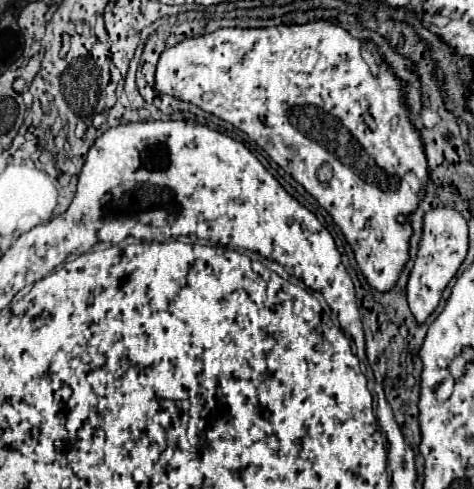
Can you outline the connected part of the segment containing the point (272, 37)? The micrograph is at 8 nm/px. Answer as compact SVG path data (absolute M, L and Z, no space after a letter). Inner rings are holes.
M317 21L317 23L307 23L307 25L291 25L291 27L271 27L271 29L219 29L215 33L209 33L209 35L201 35L201 37L191 37L191 39L185 39L181 43L177 43L175 47L167 49L161 59L159 59L159 65L157 65L157 75L155 75L155 81L157 81L157 89L161 93L167 93L167 95L173 95L181 101L189 101L197 107L201 107L203 111L223 119L223 121L229 121L233 127L241 129L243 133L247 133L265 153L269 153L269 157L287 173L293 175L295 181L299 181L307 193L311 193L317 203L329 211L329 215L333 217L335 225L343 231L347 243L351 245L353 253L355 253L355 261L359 265L359 269L363 271L367 283L371 287L375 287L377 291L389 291L403 265L407 263L409 259L409 237L411 237L411 227L407 221L399 221L399 217L407 217L409 213L413 213L417 209L417 203L421 201L423 197L423 185L427 185L429 181L429 169L427 169L427 161L425 161L425 153L423 153L423 145L421 145L421 137L419 137L419 131L413 129L413 125L409 123L409 117L407 117L407 111L403 107L403 99L401 99L401 81L395 79L389 69L373 69L365 59L363 59L363 53L361 53L361 47L363 43L353 39L347 31L343 31L341 27L333 27L329 21ZM365 115L371 115L375 119L375 129L371 129L367 123L365 123ZM323 163L329 163L331 169L333 169L333 177L329 181L319 181L317 179L317 169L323 165Z

